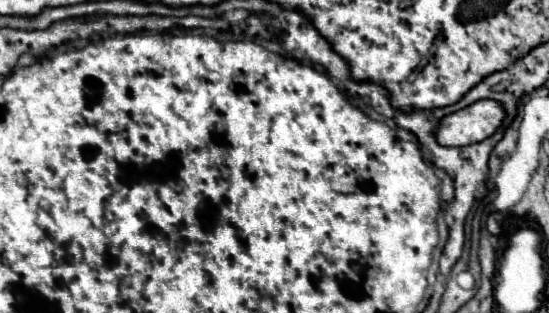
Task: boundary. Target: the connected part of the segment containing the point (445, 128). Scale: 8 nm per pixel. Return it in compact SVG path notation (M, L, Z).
M478 100L440 120L436 140L440 146L470 146L496 132L504 112L494 100Z

